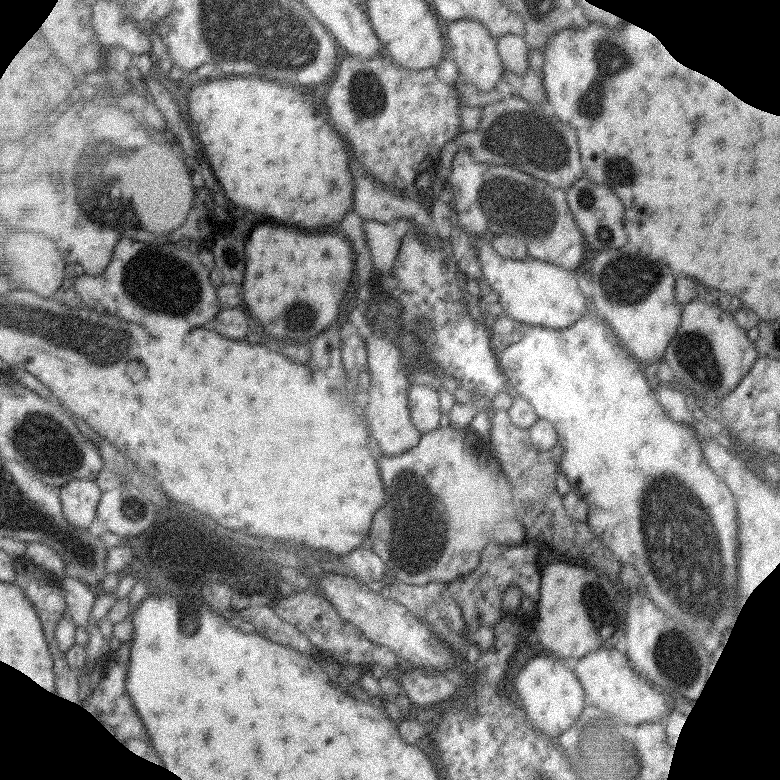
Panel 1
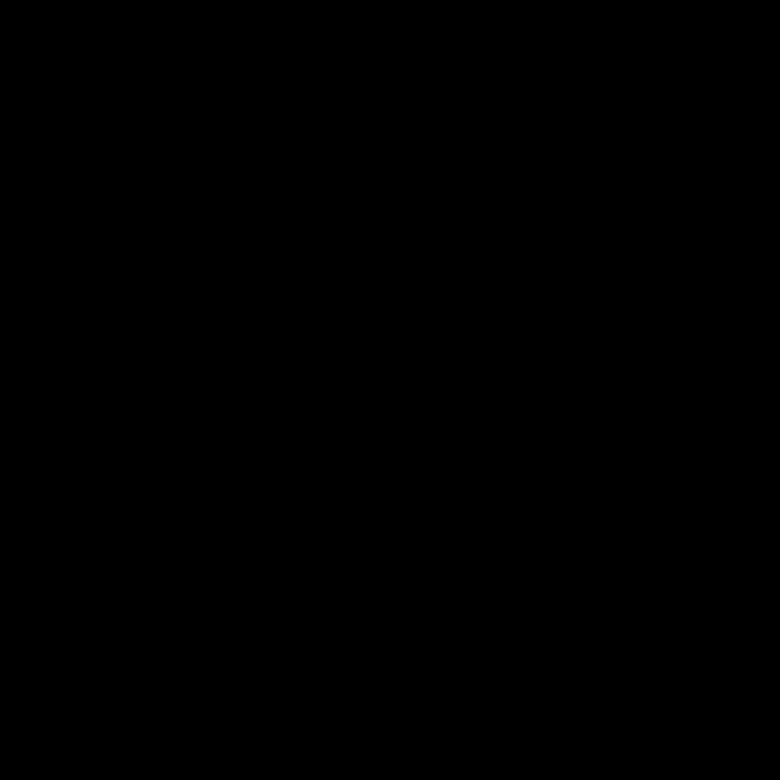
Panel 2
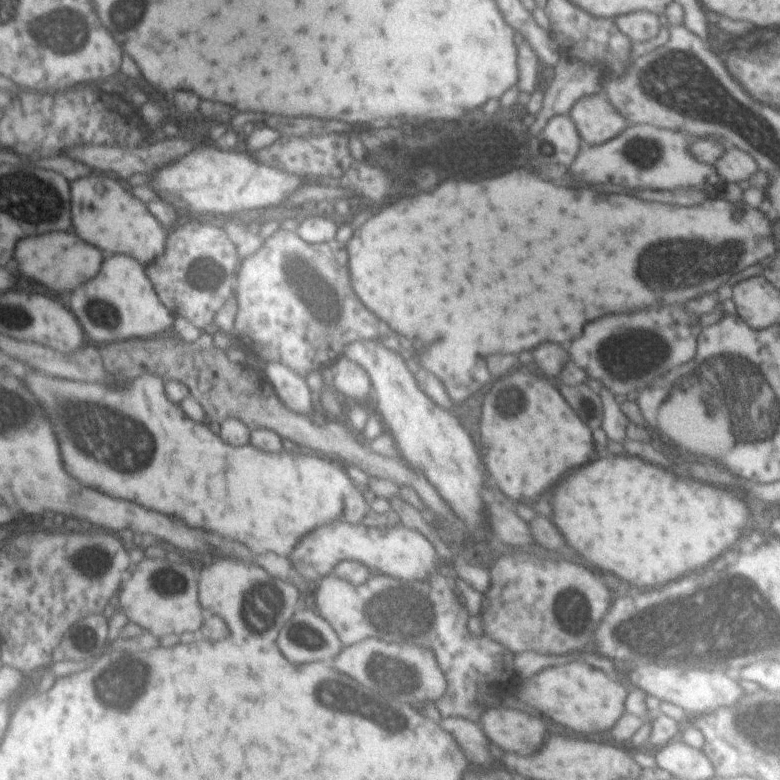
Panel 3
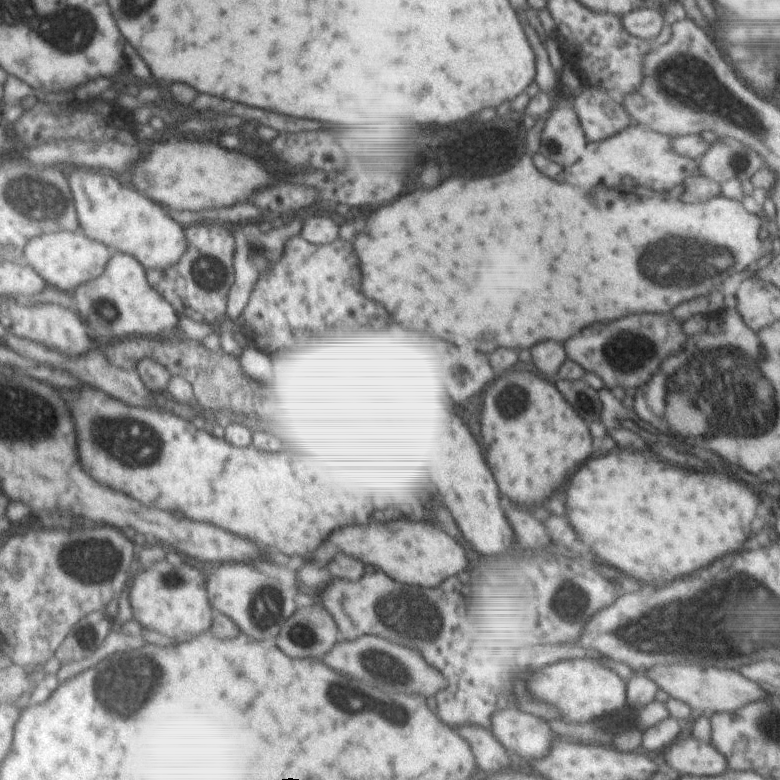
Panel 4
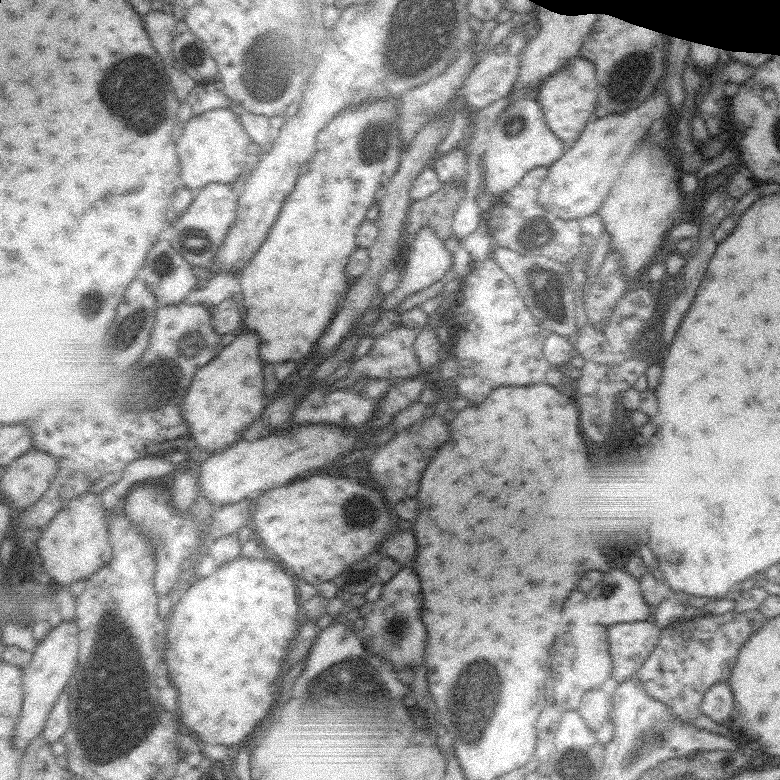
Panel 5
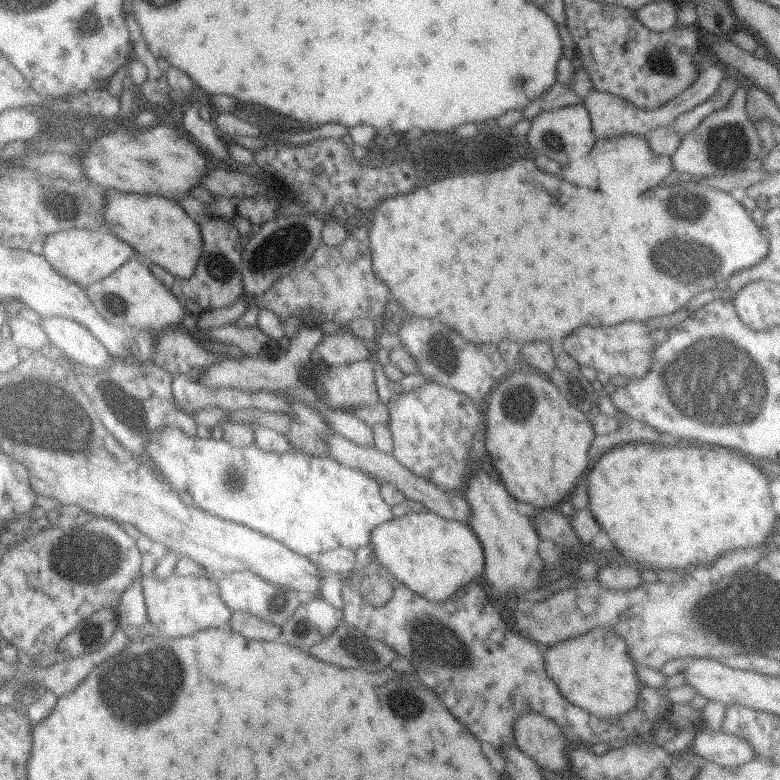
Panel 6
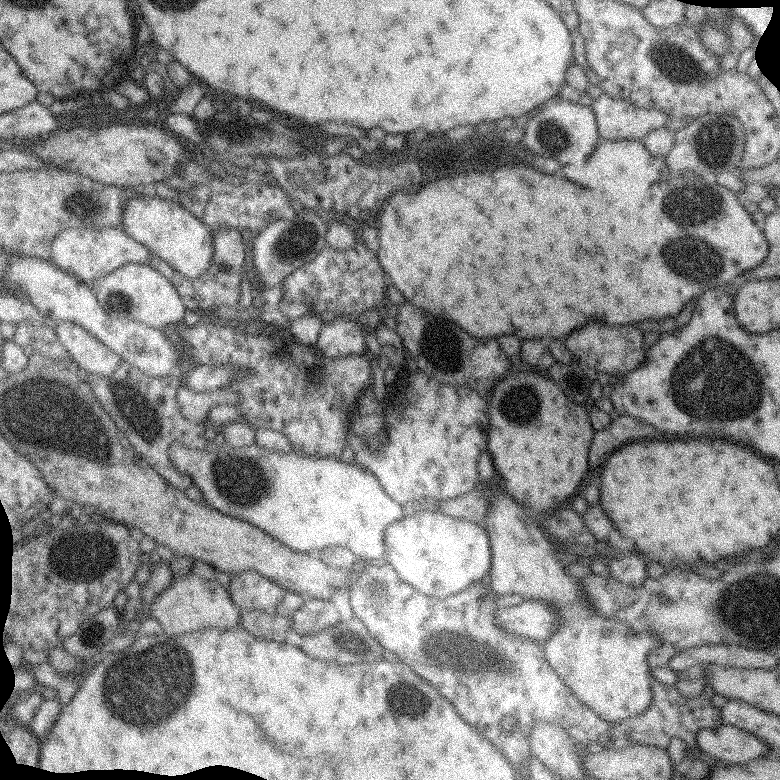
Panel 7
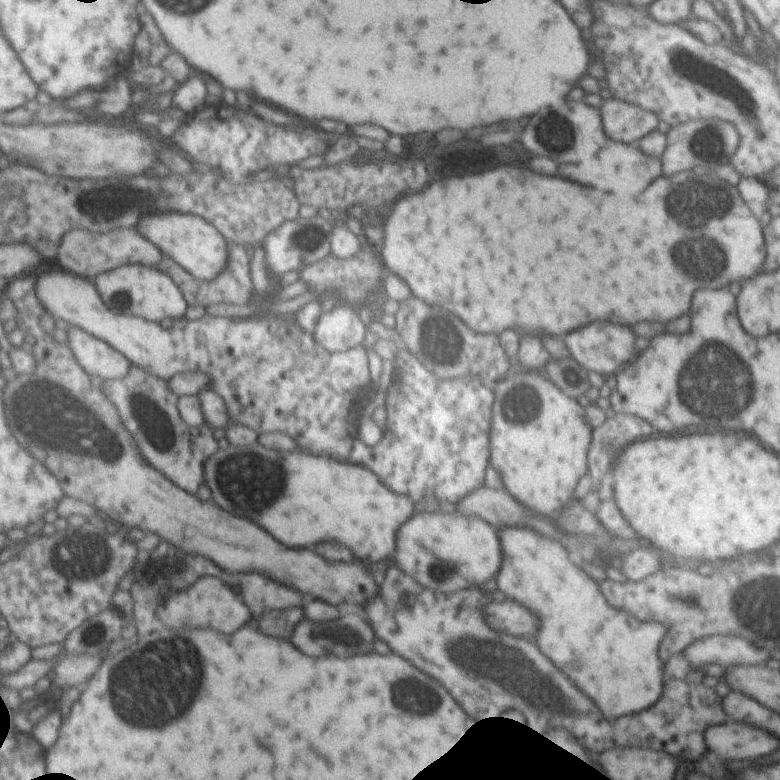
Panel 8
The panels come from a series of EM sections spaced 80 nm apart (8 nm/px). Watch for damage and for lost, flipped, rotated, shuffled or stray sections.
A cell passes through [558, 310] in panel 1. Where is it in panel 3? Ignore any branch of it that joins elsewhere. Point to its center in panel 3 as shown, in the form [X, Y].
[405, 554]

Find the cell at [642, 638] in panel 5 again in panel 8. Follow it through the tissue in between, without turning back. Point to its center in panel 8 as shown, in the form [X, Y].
[624, 123]

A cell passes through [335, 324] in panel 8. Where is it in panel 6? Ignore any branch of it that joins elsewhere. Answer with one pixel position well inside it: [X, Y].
[334, 351]

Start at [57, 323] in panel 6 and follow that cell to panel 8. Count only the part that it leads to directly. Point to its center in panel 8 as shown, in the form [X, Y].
[98, 359]

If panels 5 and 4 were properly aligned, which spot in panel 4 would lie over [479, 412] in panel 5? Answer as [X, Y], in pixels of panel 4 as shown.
[399, 299]

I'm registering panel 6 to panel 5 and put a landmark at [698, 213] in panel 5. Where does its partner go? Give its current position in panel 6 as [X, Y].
[169, 112]

